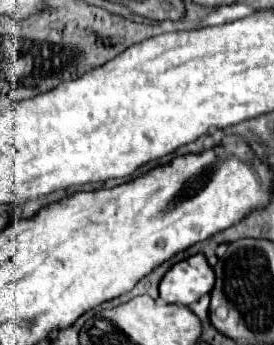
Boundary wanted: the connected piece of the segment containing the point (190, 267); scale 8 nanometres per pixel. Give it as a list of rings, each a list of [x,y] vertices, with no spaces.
[[[195,254],[177,262],[163,276],[159,284],[159,296],[169,304],[193,304],[201,296],[209,294],[215,284],[215,274],[203,254]]]

